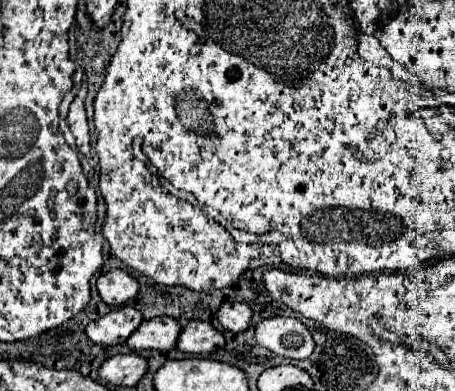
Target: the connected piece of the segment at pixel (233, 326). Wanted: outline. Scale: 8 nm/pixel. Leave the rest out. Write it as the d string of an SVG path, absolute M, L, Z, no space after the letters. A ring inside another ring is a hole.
M223 303L221 309L217 311L217 319L227 331L241 333L249 329L253 321L253 311L245 303Z

